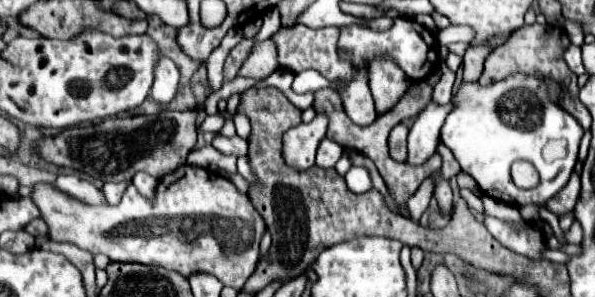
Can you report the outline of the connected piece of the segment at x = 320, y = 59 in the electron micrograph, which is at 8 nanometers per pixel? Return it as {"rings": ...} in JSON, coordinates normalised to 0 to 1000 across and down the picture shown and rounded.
{"rings":[[[496,84],[489,98],[469,98],[455,131],[466,158],[469,232],[476,232],[476,239],[506,246],[513,232],[529,232],[553,273],[590,273],[600,246],[600,226],[570,185],[570,165],[566,165],[570,98],[566,91],[519,98],[513,84]]]}

